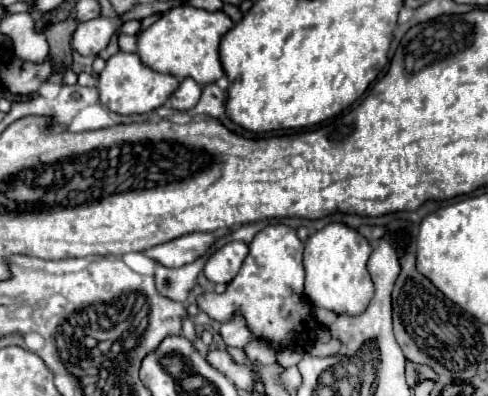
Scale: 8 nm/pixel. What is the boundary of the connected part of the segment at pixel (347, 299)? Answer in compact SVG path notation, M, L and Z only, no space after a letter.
M333 221L325 225L323 229L315 231L305 241L305 253L303 253L303 267L305 267L305 293L309 301L317 307L329 309L333 313L345 313L345 315L357 315L363 313L363 309L369 305L375 285L371 281L371 275L367 271L367 261L373 253L373 247L369 241L353 227Z

